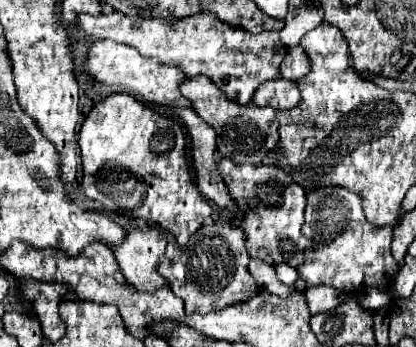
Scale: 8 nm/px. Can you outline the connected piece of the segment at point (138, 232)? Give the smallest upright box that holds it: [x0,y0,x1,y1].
[113,229,169,293]

